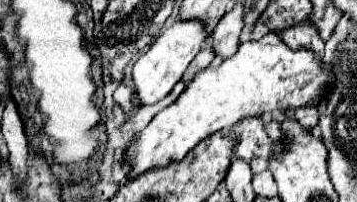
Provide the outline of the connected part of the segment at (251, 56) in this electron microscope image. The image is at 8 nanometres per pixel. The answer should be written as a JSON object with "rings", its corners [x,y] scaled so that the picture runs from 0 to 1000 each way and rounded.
{"rings":[[[751,163],[723,203],[695,203],[639,292],[611,292],[566,342],[521,431],[521,450],[370,698],[347,817],[364,827],[364,876],[398,866],[415,837],[471,817],[476,797],[527,767],[543,718],[594,658],[650,639],[695,569],[739,569],[857,520],[891,520],[913,441],[936,411],[930,342],[891,312],[863,243],[818,252],[790,213],[779,163]]]}

